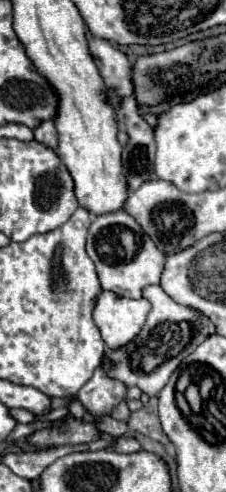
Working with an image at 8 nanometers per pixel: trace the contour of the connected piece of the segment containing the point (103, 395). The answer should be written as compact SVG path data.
M96 369L92 379L80 389L78 401L88 413L106 413L112 415L116 405L126 399L126 385L114 379L108 379L102 369Z

